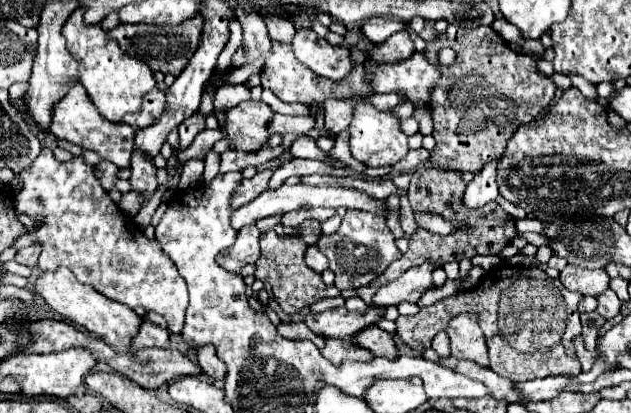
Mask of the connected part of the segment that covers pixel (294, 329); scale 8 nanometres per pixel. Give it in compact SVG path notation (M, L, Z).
M281 323L277 327L277 331L287 337L287 339L293 339L293 341L299 341L299 339L309 339L313 341L319 349L321 349L321 343L325 343L325 337L313 333L305 323Z

